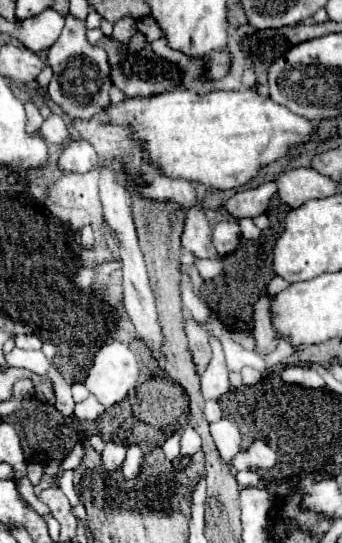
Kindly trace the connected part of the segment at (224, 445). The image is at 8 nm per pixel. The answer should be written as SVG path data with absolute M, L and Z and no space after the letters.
M222 418L214 424L210 424L210 432L214 438L214 444L220 452L220 456L230 464L230 458L240 452L240 430L238 424L230 418Z

